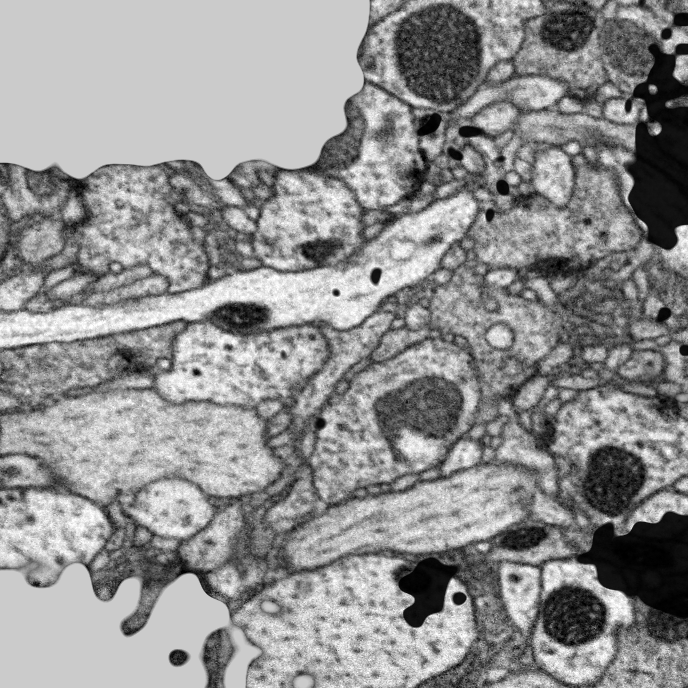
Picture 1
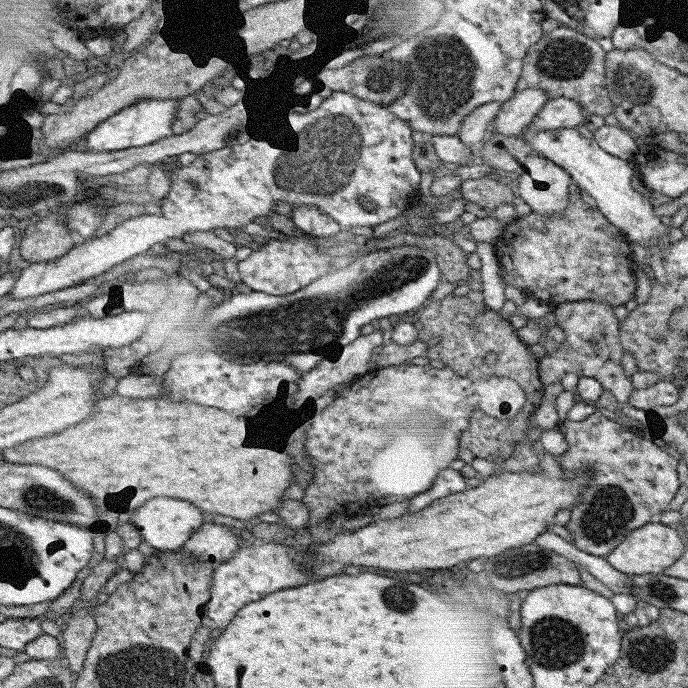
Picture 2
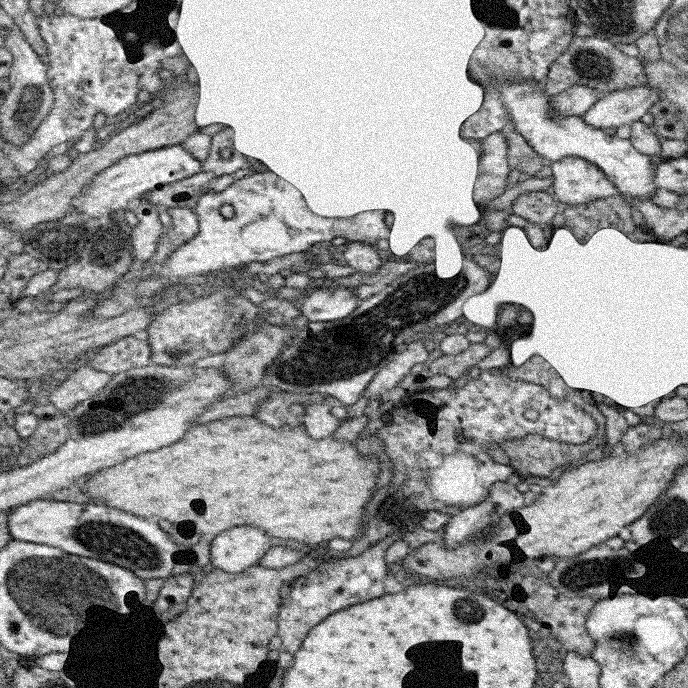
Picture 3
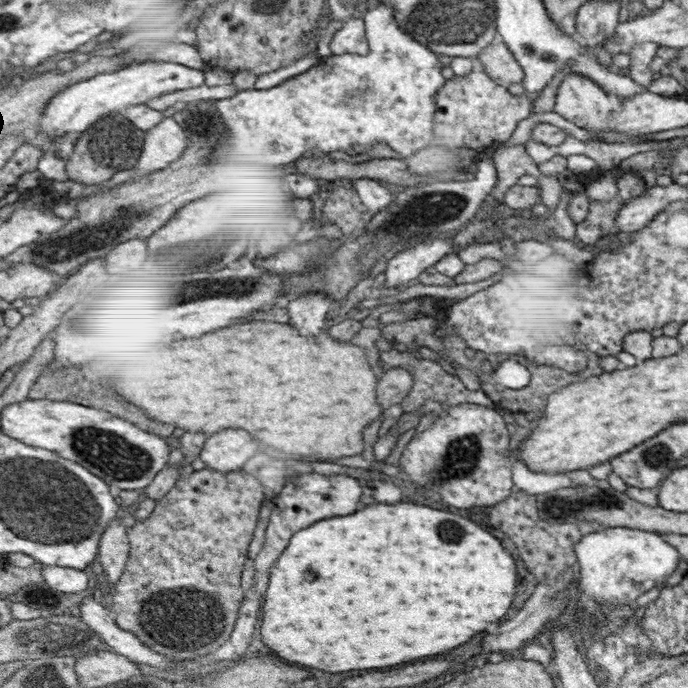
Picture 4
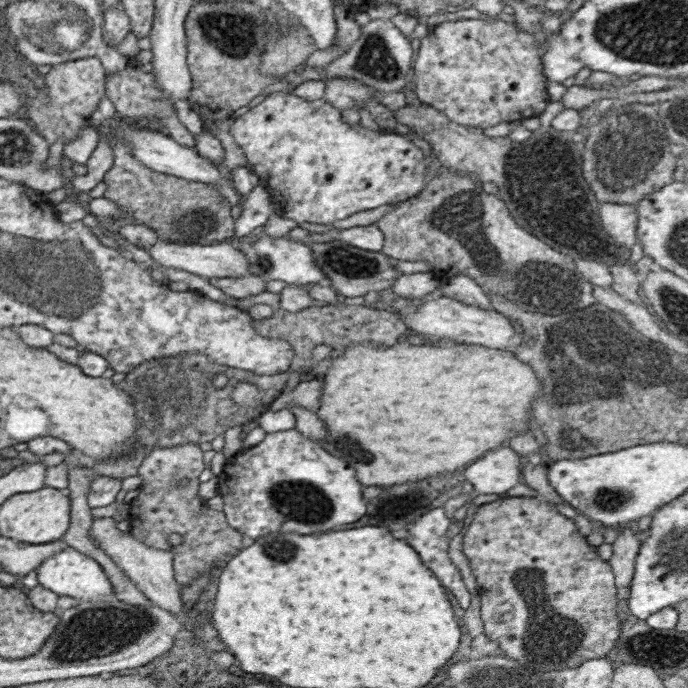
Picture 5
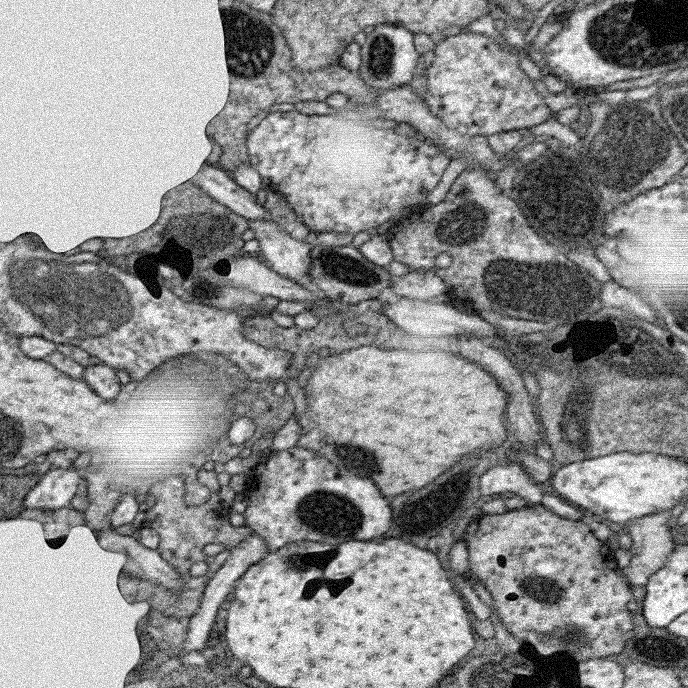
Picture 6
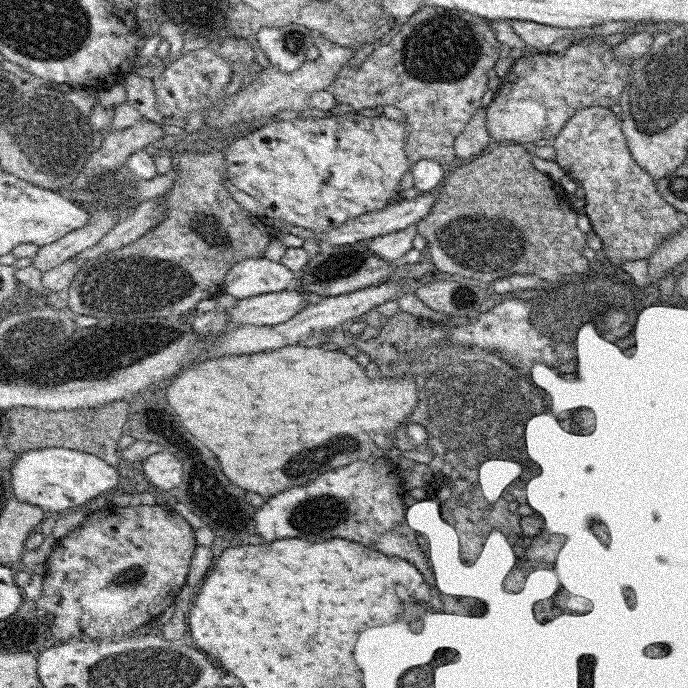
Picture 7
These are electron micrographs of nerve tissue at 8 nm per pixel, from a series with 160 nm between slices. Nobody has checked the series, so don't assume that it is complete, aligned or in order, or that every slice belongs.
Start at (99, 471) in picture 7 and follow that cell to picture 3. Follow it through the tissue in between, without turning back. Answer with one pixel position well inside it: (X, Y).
(97, 533)

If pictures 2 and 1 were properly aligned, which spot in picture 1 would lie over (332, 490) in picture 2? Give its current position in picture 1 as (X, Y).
(341, 465)

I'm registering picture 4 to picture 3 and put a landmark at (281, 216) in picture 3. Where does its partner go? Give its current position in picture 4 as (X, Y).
(285, 131)

